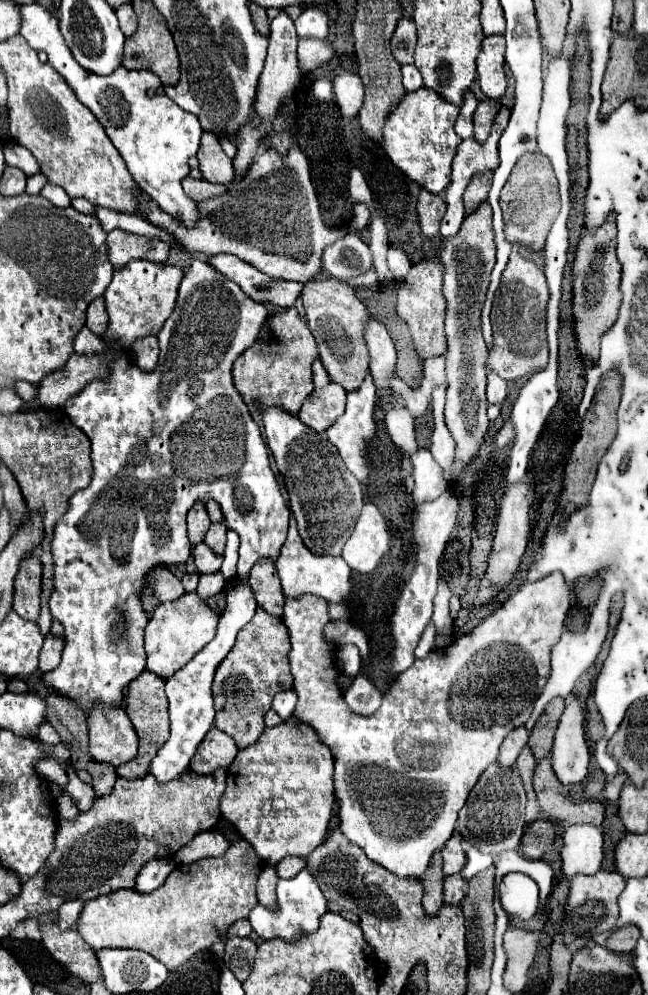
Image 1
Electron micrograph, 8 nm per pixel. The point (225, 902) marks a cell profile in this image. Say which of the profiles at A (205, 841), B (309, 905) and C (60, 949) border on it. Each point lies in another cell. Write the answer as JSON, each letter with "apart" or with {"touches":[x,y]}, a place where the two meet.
{"A":{"touches":[218,856]},"B":{"touches":[251,909]},"C":{"touches":[85,941]}}

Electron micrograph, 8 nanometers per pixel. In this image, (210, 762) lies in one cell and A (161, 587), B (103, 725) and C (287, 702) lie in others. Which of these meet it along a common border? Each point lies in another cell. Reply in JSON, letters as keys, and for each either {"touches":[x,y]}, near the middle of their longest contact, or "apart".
{"A":"apart","B":"apart","C":"apart"}

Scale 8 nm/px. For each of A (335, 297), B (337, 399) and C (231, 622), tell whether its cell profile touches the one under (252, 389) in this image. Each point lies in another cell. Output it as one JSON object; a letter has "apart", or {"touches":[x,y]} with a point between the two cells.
{"A":{"touches":[312,335]},"B":{"touches":[305,400]},"C":{"touches":[240,354]}}

